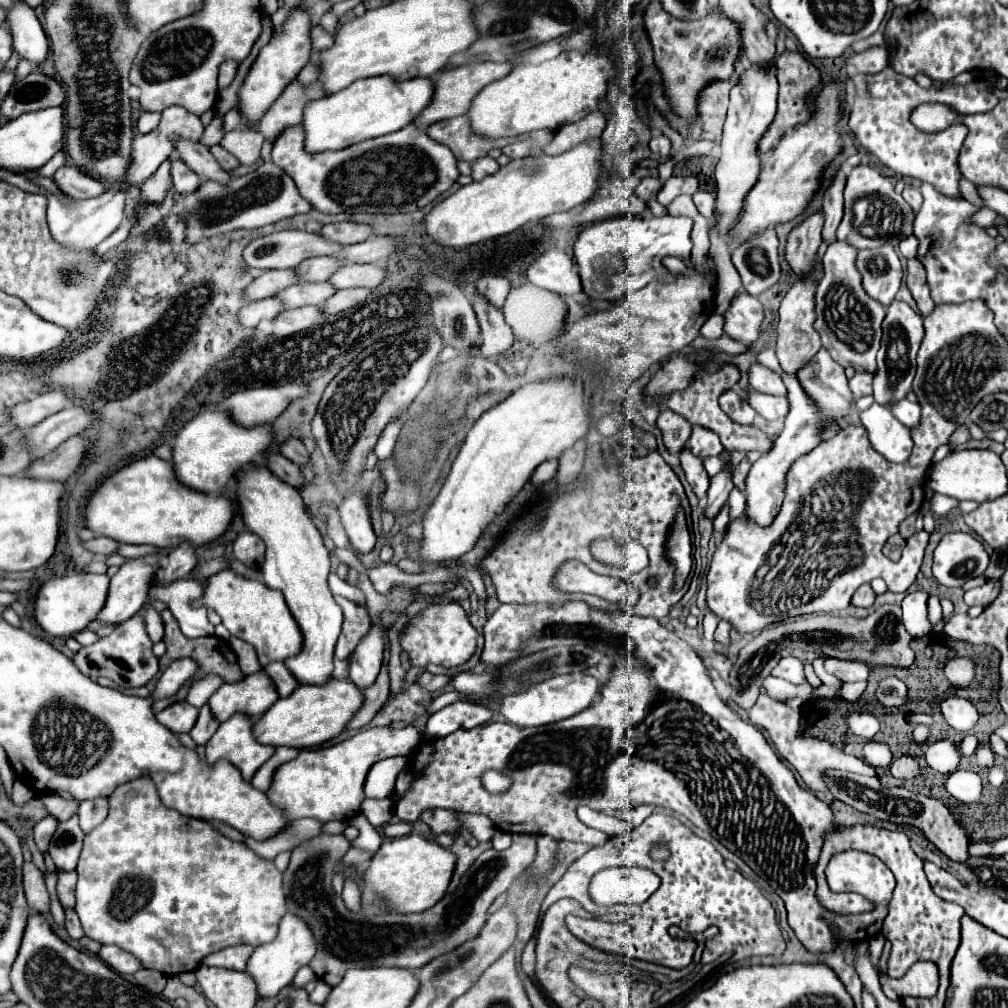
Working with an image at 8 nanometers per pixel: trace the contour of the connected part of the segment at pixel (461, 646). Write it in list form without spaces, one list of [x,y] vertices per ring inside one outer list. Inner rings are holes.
[[[458,602],[448,604],[430,605],[428,608],[414,615],[400,633],[400,647],[410,655],[412,665],[426,667],[428,663],[436,663],[442,667],[458,667],[470,659],[470,655],[475,652],[478,632],[470,625],[468,615]]]

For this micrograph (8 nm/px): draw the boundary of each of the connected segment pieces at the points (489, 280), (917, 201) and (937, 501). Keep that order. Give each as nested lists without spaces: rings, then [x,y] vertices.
[[[484,273],[476,283],[476,291],[482,293],[492,305],[502,307],[506,301],[506,295],[510,293],[510,279],[498,273]]]
[[[906,185],[902,197],[914,209],[914,213],[918,213],[918,209],[922,207],[922,195],[920,195],[920,191],[916,187],[912,187],[912,185]]]
[[[934,495],[932,497],[932,511],[936,513],[936,515],[946,515],[946,513],[950,513],[954,507],[958,505],[958,501],[956,499],[952,499],[952,497],[946,497],[946,495]]]

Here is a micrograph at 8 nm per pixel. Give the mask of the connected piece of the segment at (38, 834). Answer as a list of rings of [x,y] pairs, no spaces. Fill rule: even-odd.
[[[48,815],[44,821],[40,821],[34,827],[34,841],[36,841],[38,851],[42,851],[42,853],[48,851],[48,843],[50,843],[50,837],[54,835],[54,831],[56,831],[56,825],[58,825],[58,821],[54,821],[54,817]]]

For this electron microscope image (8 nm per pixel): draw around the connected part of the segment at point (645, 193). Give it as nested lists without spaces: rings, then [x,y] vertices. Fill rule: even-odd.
[[[644,177],[644,179],[640,179],[640,183],[638,183],[638,187],[636,187],[636,195],[642,199],[642,201],[648,201],[648,199],[652,199],[652,197],[656,197],[656,193],[658,193],[658,189],[662,187],[662,182],[658,178],[653,177]]]

